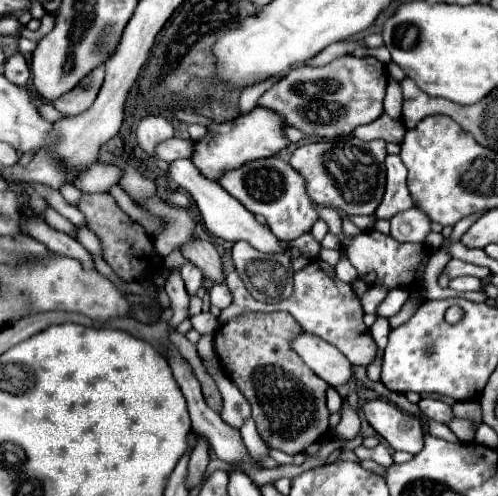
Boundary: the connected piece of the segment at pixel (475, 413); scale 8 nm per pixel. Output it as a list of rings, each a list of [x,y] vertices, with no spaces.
[[[464,401],[464,403],[456,403],[454,407],[456,417],[468,417],[472,421],[476,421],[478,425],[482,423],[482,413],[480,413],[480,403],[478,401]]]

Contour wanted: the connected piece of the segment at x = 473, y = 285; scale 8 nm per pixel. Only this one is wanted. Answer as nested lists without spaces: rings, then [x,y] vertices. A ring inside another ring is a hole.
[[[458,277],[458,279],[452,279],[452,281],[450,281],[450,289],[458,291],[458,293],[482,291],[480,285],[482,285],[482,281],[480,281],[480,279],[474,279],[474,277]]]

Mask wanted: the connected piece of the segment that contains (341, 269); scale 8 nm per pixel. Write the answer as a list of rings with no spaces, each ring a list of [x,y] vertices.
[[[342,254],[340,261],[336,263],[335,273],[344,281],[344,283],[352,283],[356,279],[356,273],[354,273],[354,267],[350,265],[350,261]]]

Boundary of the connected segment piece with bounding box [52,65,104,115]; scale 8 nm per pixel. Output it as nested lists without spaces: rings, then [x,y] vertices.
[[[98,65],[80,81],[80,85],[76,85],[76,89],[66,93],[60,101],[54,101],[52,105],[64,115],[80,115],[92,107],[102,87],[102,81],[104,81],[104,65]]]

